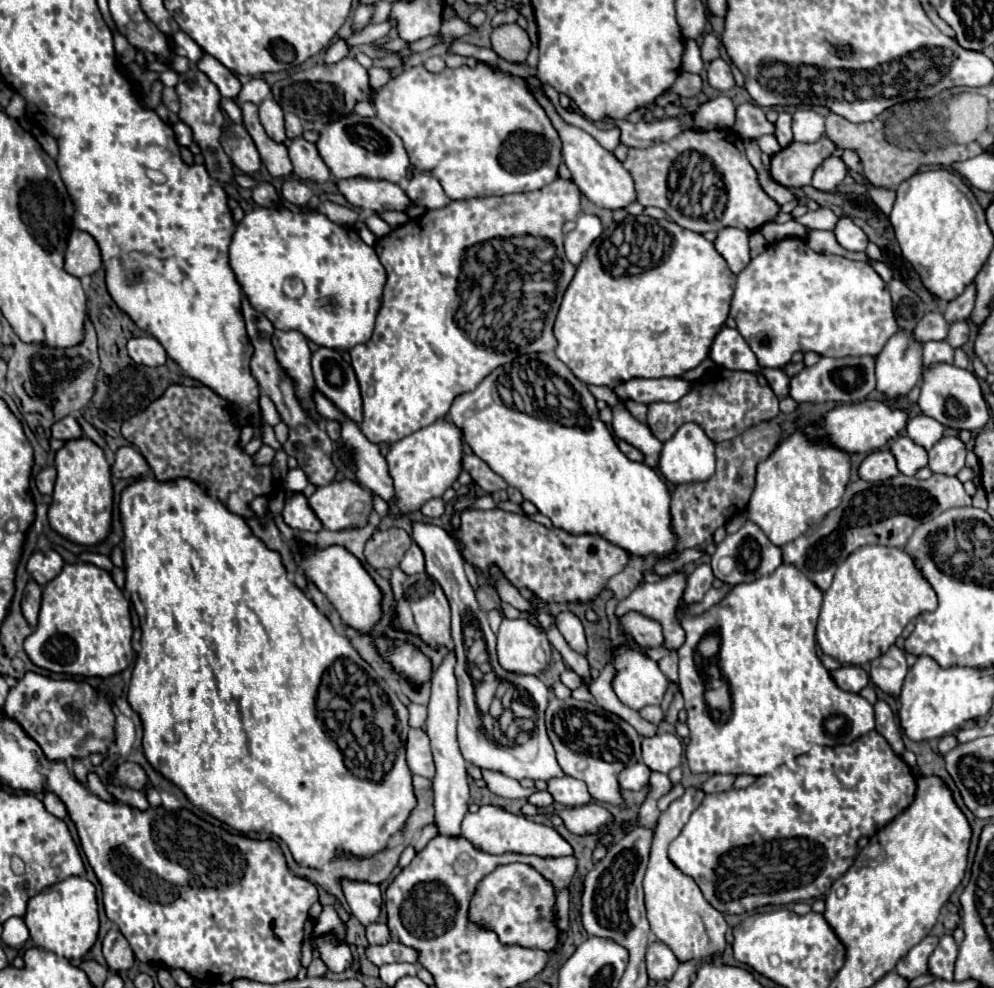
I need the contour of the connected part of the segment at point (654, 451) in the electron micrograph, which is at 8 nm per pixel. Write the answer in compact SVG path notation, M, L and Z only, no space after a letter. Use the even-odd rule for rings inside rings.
M616 404L616 408L612 408L612 430L620 440L626 440L628 444L636 446L638 450L644 452L648 466L656 468L658 464L658 456L660 456L660 448L662 442L656 440L650 432L650 428L642 422L638 422L626 408L624 404Z

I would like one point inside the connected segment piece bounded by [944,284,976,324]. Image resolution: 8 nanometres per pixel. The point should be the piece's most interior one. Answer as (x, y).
(960, 309)

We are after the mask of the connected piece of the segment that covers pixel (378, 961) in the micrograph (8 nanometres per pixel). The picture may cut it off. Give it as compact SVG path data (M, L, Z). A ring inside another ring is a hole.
M388 942L384 946L370 946L366 954L376 966L384 966L390 962L410 962L410 964L418 962L418 952L398 942Z

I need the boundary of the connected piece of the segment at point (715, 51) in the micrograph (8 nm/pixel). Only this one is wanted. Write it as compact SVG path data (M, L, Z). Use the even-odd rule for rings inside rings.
M707 33L704 36L702 45L700 46L703 61L708 62L720 57L719 47L719 39L714 34Z

